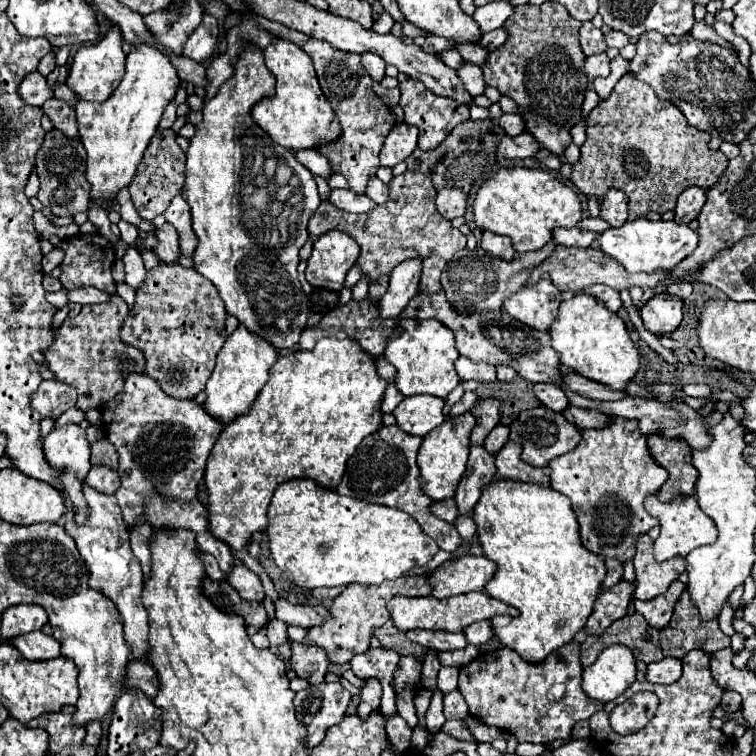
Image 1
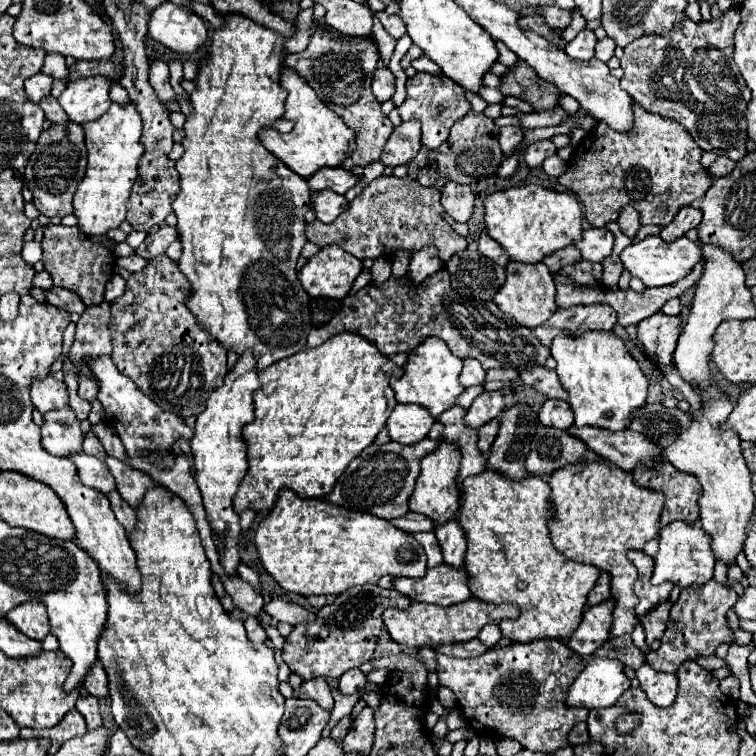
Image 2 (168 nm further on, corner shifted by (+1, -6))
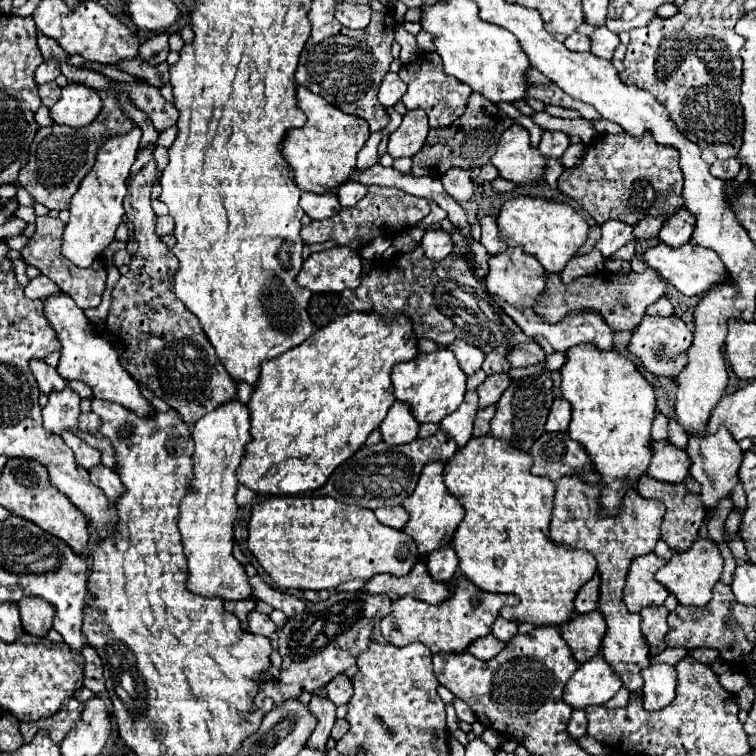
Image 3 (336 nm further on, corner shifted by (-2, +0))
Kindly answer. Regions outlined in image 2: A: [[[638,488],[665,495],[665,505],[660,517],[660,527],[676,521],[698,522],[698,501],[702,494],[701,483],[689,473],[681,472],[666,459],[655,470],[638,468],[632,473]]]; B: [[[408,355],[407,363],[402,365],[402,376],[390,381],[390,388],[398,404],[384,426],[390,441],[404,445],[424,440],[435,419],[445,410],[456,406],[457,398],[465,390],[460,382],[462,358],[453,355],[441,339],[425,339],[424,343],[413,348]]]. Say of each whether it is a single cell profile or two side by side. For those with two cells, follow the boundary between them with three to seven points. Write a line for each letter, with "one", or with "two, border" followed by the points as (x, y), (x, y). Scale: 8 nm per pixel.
A: one
B: two, border (398, 403), (414, 403), (422, 406), (434, 419)

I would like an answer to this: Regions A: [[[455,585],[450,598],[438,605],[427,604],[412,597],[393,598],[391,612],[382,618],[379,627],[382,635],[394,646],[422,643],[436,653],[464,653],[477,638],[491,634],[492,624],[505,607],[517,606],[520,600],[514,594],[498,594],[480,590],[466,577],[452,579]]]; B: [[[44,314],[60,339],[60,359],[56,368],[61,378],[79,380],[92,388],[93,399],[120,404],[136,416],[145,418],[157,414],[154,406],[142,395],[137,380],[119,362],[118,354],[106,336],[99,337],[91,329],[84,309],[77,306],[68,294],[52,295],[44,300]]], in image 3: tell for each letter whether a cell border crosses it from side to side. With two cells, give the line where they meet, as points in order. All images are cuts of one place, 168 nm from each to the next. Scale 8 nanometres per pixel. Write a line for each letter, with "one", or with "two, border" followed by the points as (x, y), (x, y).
A: one
B: one

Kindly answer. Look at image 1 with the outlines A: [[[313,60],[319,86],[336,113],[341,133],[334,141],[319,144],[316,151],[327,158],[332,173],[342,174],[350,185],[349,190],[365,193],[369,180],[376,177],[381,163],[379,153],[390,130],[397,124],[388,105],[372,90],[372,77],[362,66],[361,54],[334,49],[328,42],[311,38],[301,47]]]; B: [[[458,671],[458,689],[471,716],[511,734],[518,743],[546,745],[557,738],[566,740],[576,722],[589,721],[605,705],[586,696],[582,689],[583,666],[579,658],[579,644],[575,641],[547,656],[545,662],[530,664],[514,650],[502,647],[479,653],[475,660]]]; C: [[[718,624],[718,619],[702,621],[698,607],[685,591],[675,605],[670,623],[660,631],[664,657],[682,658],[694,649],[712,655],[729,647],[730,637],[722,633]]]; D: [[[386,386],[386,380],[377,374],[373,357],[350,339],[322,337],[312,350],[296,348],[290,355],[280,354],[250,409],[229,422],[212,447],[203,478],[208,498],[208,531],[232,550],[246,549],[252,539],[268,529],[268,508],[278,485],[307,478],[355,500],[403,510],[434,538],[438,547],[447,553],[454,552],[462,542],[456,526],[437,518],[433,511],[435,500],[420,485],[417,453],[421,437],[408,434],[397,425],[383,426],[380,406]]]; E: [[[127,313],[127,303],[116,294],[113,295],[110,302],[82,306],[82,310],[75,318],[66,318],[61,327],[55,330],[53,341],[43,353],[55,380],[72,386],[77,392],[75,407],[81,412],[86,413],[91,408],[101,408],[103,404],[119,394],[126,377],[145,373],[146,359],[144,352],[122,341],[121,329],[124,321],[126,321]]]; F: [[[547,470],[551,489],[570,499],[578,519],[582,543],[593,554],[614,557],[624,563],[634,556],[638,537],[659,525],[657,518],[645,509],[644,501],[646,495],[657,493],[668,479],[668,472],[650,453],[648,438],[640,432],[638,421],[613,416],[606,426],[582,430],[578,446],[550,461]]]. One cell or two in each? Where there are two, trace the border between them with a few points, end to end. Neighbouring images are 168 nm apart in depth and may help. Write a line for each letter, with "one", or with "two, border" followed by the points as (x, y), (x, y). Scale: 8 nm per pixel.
A: one
B: one
C: one
D: two, border (382, 425), (369, 433), (355, 447), (355, 450), (345, 462), (342, 477), (335, 489)
E: one
F: one

